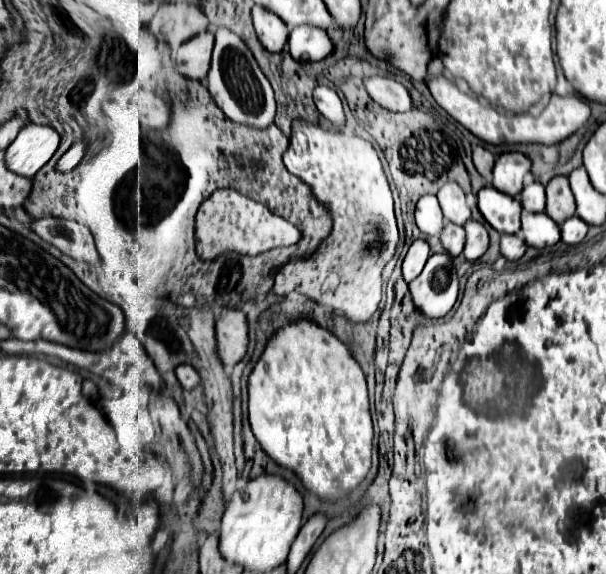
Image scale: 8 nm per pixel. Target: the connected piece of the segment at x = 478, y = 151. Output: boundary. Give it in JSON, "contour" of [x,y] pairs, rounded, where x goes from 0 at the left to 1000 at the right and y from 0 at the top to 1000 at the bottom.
{"contour":[[[787,254],[781,261],[781,286],[784,286],[787,300],[807,317],[810,314],[810,300],[814,300],[814,286],[817,286],[817,272],[807,261],[800,261],[797,254]]]}

